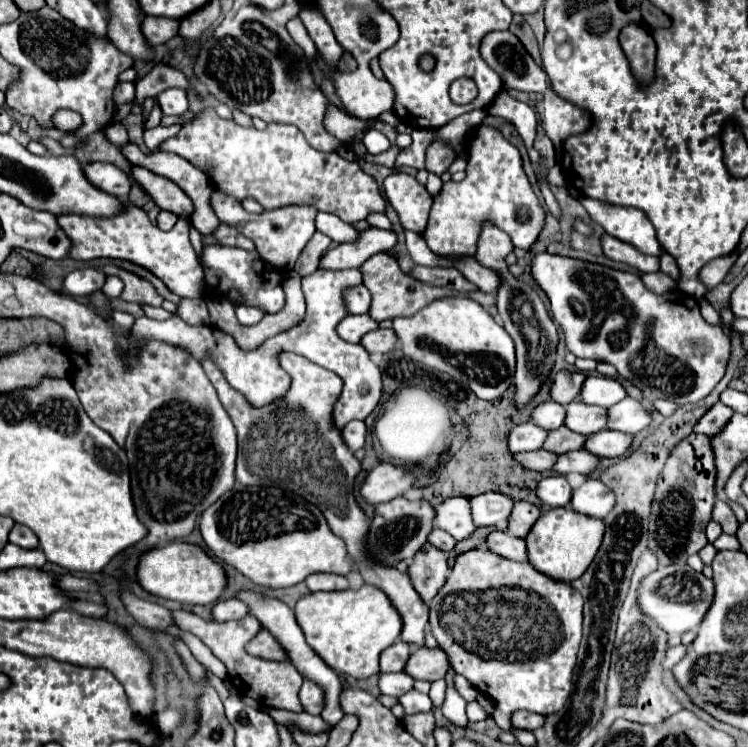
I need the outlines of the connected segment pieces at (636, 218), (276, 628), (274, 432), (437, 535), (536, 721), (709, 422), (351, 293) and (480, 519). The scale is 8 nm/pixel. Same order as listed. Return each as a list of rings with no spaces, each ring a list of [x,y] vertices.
[[[582,197],[580,203],[590,213],[590,217],[606,229],[608,235],[628,245],[634,245],[636,249],[640,249],[640,253],[648,255],[664,253],[660,249],[660,243],[656,241],[652,223],[644,213],[640,213],[640,209],[600,205],[600,201],[592,201],[590,197]]]
[[[242,591],[242,593],[238,593],[238,599],[244,601],[246,605],[250,605],[252,615],[258,617],[258,621],[262,623],[262,627],[266,627],[266,629],[280,641],[280,645],[284,645],[284,649],[288,649],[288,657],[290,657],[292,665],[296,665],[296,669],[300,669],[300,673],[302,673],[304,677],[312,677],[318,685],[324,685],[326,707],[324,707],[324,711],[322,711],[322,719],[324,719],[328,725],[334,727],[334,725],[344,717],[344,713],[340,713],[340,705],[338,705],[338,697],[340,697],[340,691],[342,691],[342,683],[340,683],[338,675],[334,673],[334,669],[330,669],[328,665],[324,665],[324,661],[310,649],[310,645],[306,643],[304,633],[302,633],[298,621],[296,621],[296,617],[294,617],[294,611],[292,611],[286,603],[282,603],[282,601],[278,601],[278,599],[268,599],[268,597],[264,597],[264,595],[252,593],[252,591]]]
[[[280,353],[278,361],[292,377],[292,385],[284,397],[264,407],[252,407],[242,393],[232,391],[224,373],[212,361],[212,357],[204,357],[202,361],[208,379],[216,387],[218,397],[238,431],[236,481],[240,481],[242,485],[268,485],[270,481],[318,505],[334,533],[344,539],[350,557],[356,561],[358,571],[364,577],[364,583],[384,587],[388,597],[398,607],[404,621],[400,639],[406,643],[424,645],[428,607],[412,587],[408,573],[400,573],[396,567],[378,565],[376,561],[372,561],[370,551],[366,549],[370,521],[354,497],[354,479],[362,471],[362,467],[354,453],[346,447],[342,431],[332,421],[332,409],[344,385],[342,379],[336,373],[296,353]]]
[[[434,529],[432,535],[428,537],[428,541],[432,545],[436,545],[440,551],[446,551],[446,553],[456,545],[456,539],[452,535],[448,535],[446,531],[442,531],[442,529]]]
[[[518,711],[512,715],[512,725],[516,729],[528,729],[528,731],[534,731],[538,727],[542,727],[546,721],[546,715],[540,715],[540,713],[530,713],[530,711]]]
[[[716,403],[694,427],[694,433],[702,433],[706,437],[716,437],[722,433],[726,423],[732,417],[732,409],[728,409],[724,403]]]
[[[364,285],[348,289],[344,297],[348,301],[348,311],[350,313],[368,313],[370,303],[372,303],[372,295]]]
[[[484,493],[480,497],[472,497],[470,501],[472,501],[472,515],[476,527],[504,525],[514,507],[514,501],[502,493]]]

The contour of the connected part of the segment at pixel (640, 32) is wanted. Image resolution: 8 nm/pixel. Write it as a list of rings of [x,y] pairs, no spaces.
[[[636,23],[626,25],[620,31],[620,45],[632,65],[634,75],[648,83],[654,77],[654,57],[656,57],[656,43],[654,39]]]

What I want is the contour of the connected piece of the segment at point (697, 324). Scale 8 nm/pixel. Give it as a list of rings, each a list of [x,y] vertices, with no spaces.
[[[548,252],[538,253],[533,257],[532,277],[550,299],[552,317],[558,321],[564,333],[568,351],[572,351],[576,357],[614,365],[618,375],[622,379],[630,379],[638,389],[642,389],[644,395],[668,399],[678,405],[696,403],[704,399],[724,377],[730,357],[730,337],[724,335],[722,327],[708,325],[702,319],[694,297],[688,297],[678,289],[656,295],[644,287],[638,275]]]

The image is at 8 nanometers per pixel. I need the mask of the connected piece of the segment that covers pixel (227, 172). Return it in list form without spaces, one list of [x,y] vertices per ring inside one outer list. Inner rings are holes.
[[[212,107],[184,125],[180,133],[162,145],[162,151],[188,159],[194,167],[206,169],[214,187],[232,193],[236,199],[254,197],[264,209],[286,205],[314,205],[318,211],[334,213],[344,223],[354,225],[372,213],[386,213],[386,199],[374,177],[366,175],[356,161],[348,161],[336,153],[320,153],[312,149],[294,125],[268,123],[264,131],[240,127],[216,115]]]

